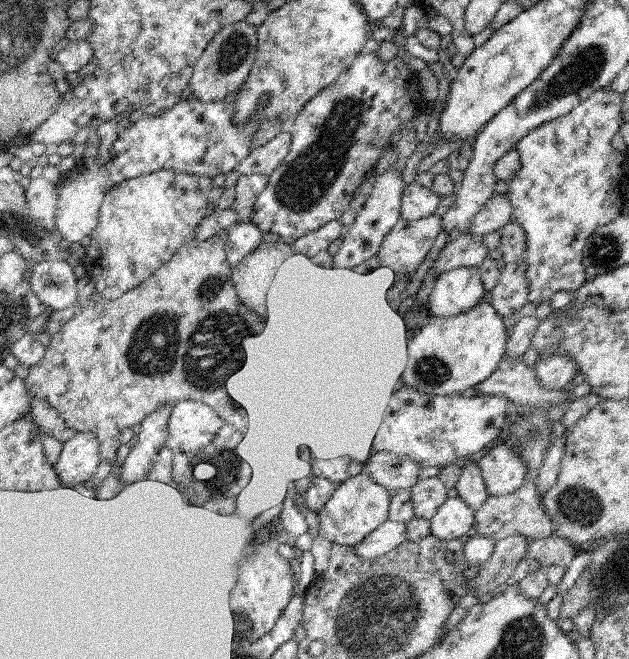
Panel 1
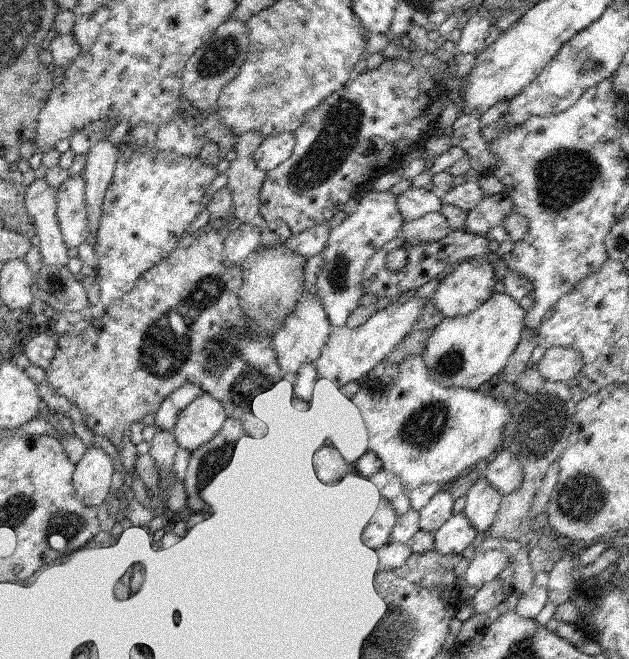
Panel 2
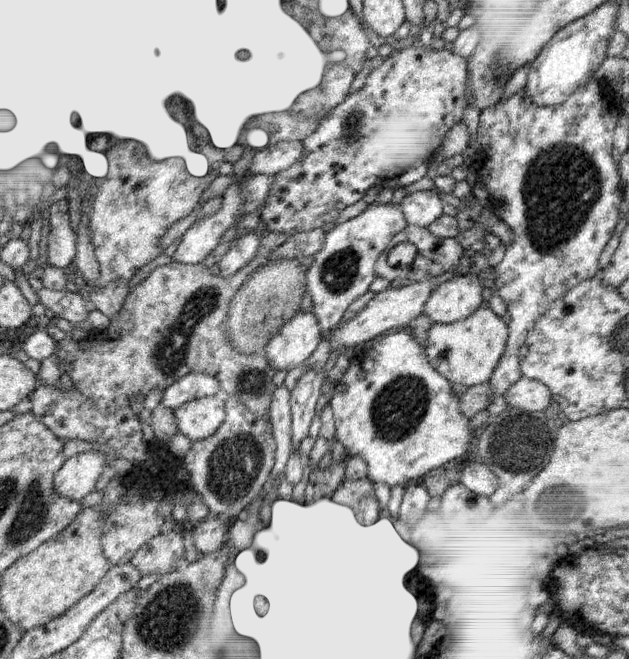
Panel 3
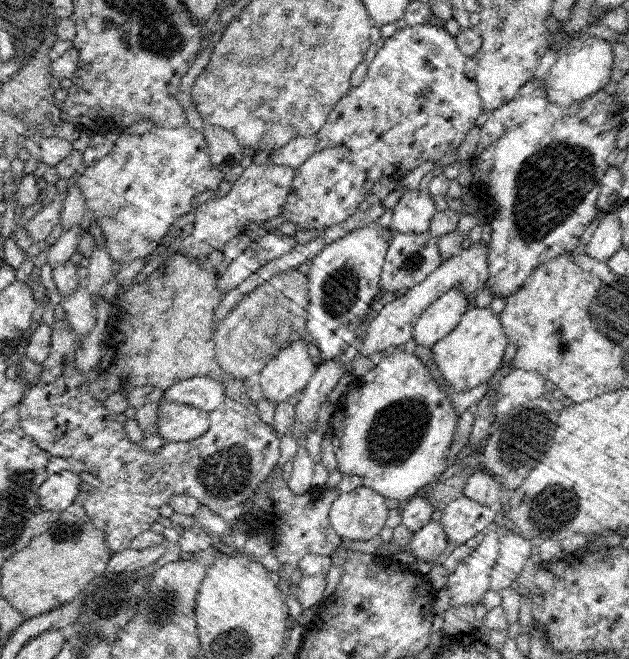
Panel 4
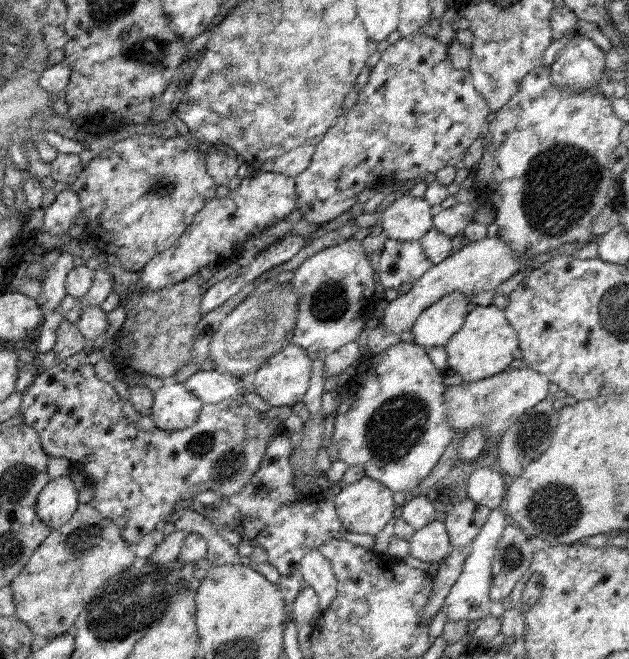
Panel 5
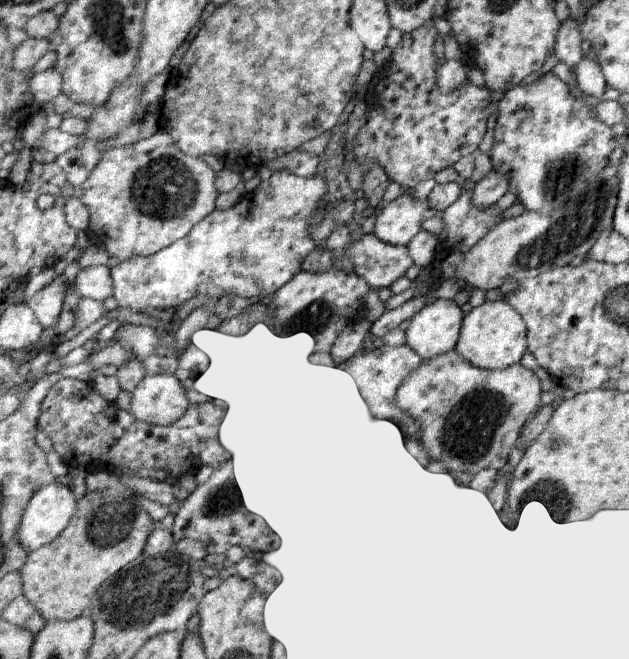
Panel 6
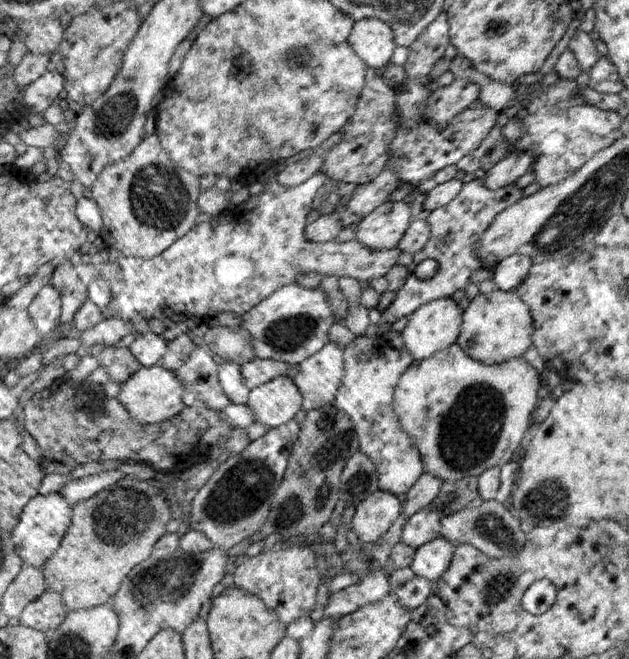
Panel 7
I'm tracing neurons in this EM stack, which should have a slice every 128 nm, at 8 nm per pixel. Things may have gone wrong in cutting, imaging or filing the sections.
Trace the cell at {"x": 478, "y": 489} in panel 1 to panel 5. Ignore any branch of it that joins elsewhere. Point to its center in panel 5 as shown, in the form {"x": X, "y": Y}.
{"x": 466, "y": 522}

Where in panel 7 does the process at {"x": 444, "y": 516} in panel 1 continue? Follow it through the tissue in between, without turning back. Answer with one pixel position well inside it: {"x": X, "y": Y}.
{"x": 432, "y": 560}

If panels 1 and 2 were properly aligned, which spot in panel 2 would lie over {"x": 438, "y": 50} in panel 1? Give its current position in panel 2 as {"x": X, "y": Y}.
{"x": 434, "y": 59}

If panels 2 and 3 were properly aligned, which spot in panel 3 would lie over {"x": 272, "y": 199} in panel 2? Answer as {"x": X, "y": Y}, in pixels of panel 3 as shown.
{"x": 271, "y": 202}

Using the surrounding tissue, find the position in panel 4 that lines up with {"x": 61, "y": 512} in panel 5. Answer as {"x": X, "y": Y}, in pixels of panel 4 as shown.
{"x": 58, "y": 507}

